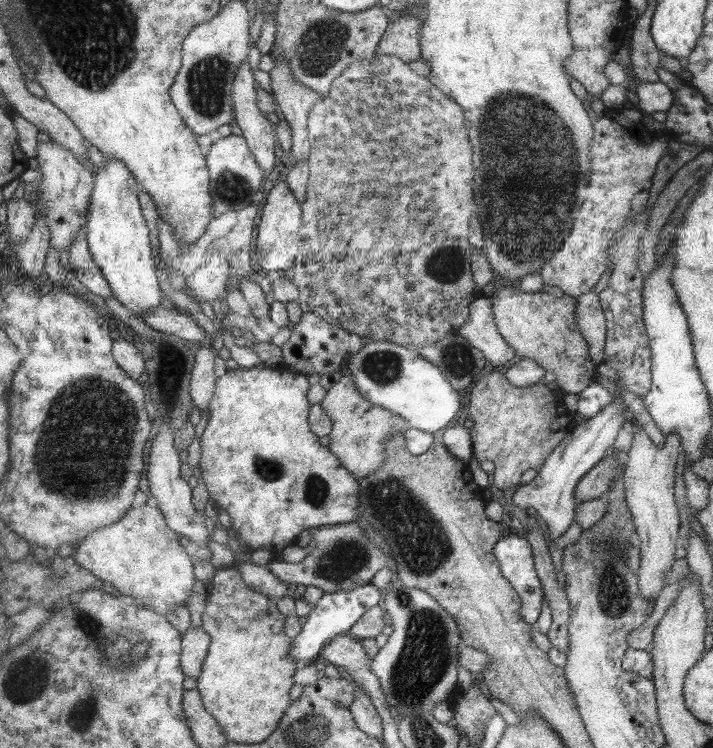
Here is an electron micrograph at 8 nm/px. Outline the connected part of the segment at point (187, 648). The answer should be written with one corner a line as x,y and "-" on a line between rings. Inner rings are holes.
188,627
182,635
181,667
186,676
197,678
209,650
210,636
201,627

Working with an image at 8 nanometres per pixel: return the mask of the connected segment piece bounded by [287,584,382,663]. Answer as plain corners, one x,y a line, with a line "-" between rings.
366,584
354,589
341,589
337,592
323,593
321,598
311,606
307,621
301,626
301,631
291,639
291,646
287,652
293,660
311,663
321,650
322,644
337,635
348,634
353,623
363,615
367,609
375,606
381,596
380,590
373,584

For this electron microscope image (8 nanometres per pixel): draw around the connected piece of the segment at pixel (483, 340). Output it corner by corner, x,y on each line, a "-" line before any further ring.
480,296
470,303
467,323
457,333
473,345
496,369
503,369
516,360
515,348
498,332
488,298

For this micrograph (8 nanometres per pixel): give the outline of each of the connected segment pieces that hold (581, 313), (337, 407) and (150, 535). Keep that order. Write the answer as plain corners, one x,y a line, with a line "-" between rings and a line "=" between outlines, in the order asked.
589,292
575,297
574,300
576,301
574,309
575,324
579,326
579,330
586,337
591,360
595,364
601,364
606,326
598,297
=
351,375
341,376
327,389
319,405
323,411
327,412
331,420
331,432
325,438
328,443
327,448
338,457
342,467
353,474
357,480
380,470
385,459
385,454
383,454
385,439
397,431
404,435
409,428
403,418
383,407
369,403
365,397
361,396
=
145,502
137,508
127,509
117,523
103,526
81,539
79,547
73,551
73,558
79,567
87,569
97,579
111,584
121,595
130,596
136,602
143,603
143,606
153,607
155,612
165,615
171,609
177,609
177,605
185,603
191,596
191,586
195,582
193,564
183,547
177,542
177,534
166,525
163,512

